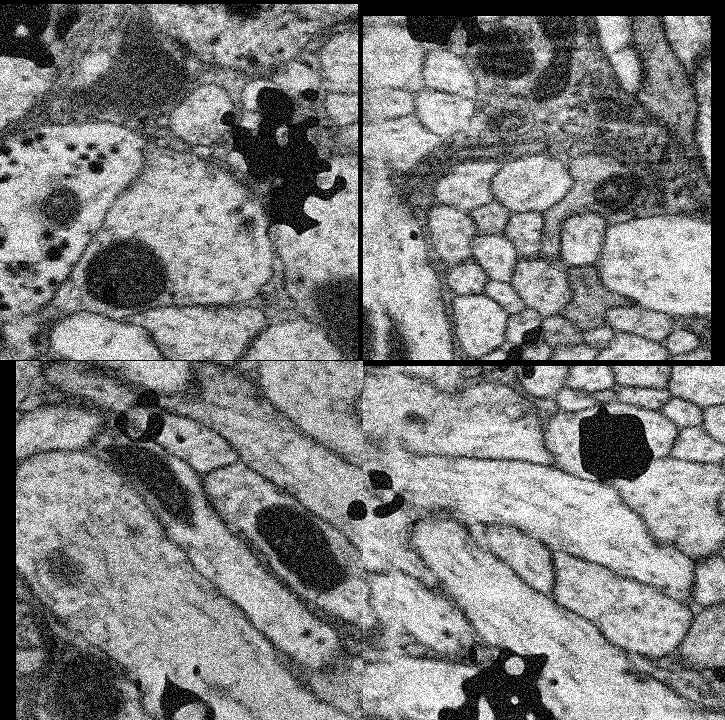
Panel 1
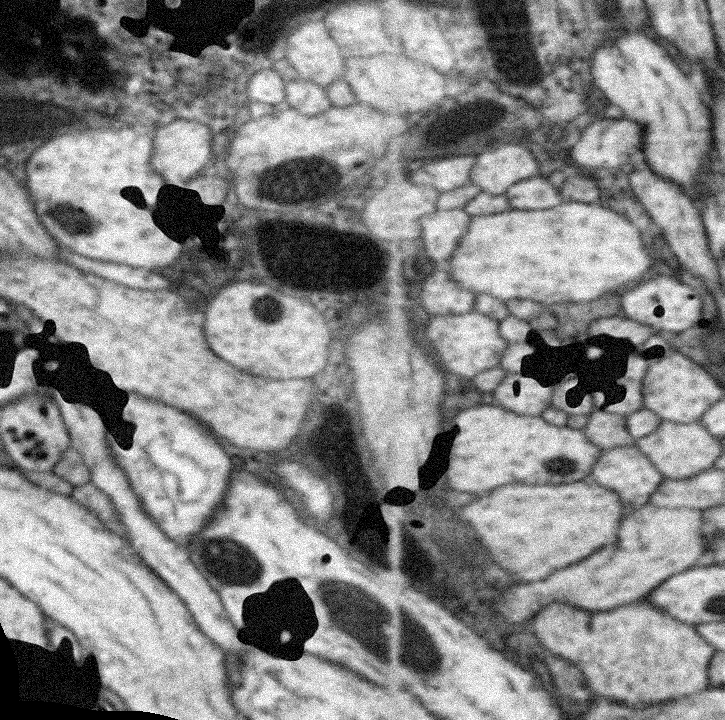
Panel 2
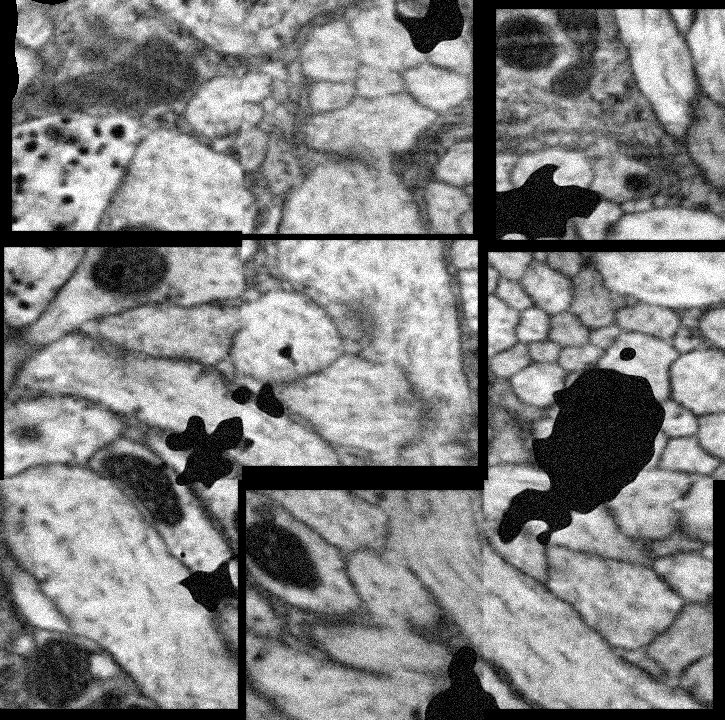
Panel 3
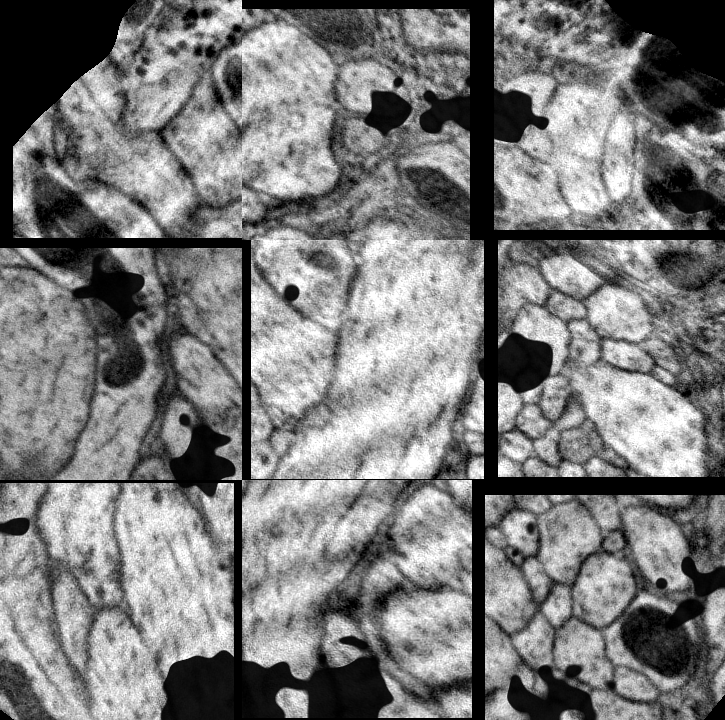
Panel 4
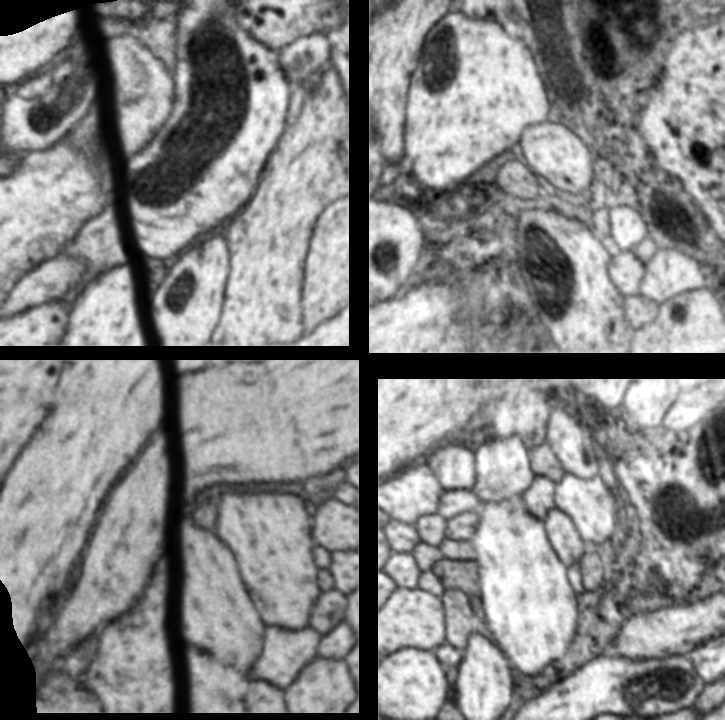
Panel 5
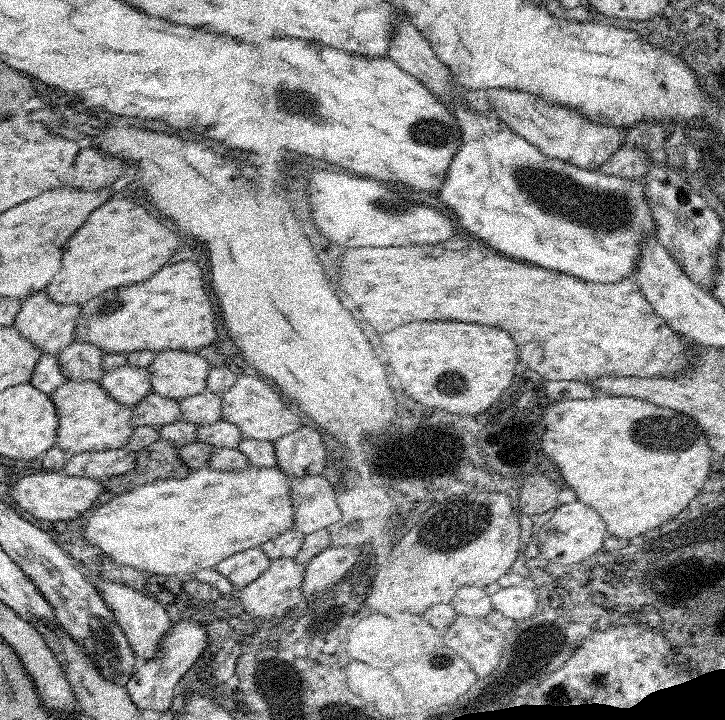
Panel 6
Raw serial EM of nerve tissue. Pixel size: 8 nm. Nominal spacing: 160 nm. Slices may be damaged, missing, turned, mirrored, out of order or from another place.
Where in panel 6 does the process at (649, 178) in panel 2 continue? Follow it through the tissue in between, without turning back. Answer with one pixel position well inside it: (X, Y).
(140, 619)

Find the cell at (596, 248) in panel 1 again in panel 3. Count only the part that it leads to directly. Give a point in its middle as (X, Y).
(593, 224)

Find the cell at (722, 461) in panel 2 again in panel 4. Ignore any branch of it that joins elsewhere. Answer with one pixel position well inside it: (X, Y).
(633, 686)

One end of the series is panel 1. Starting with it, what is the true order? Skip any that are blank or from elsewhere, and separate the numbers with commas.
1, 3, 4, 5, 6, 2

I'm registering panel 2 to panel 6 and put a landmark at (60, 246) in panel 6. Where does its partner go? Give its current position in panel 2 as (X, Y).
(612, 540)

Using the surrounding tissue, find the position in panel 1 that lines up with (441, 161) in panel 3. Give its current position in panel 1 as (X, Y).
(438, 184)

